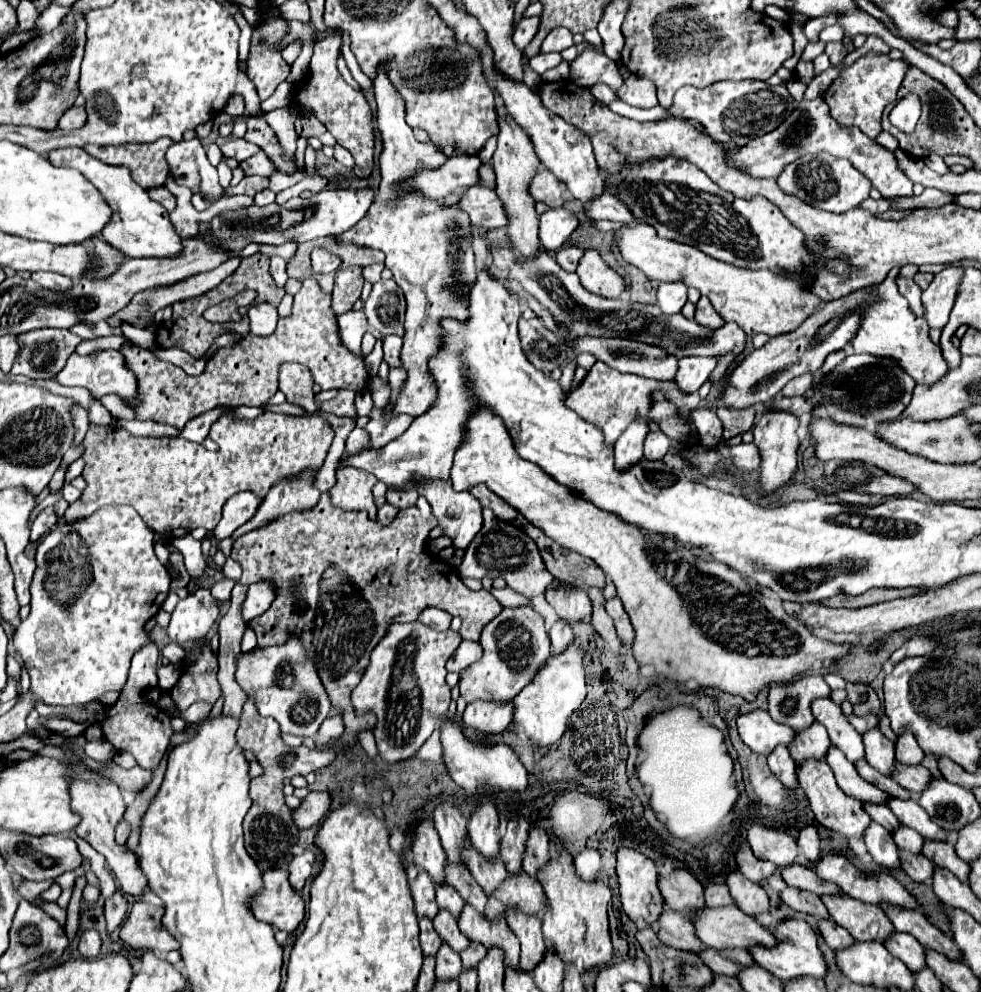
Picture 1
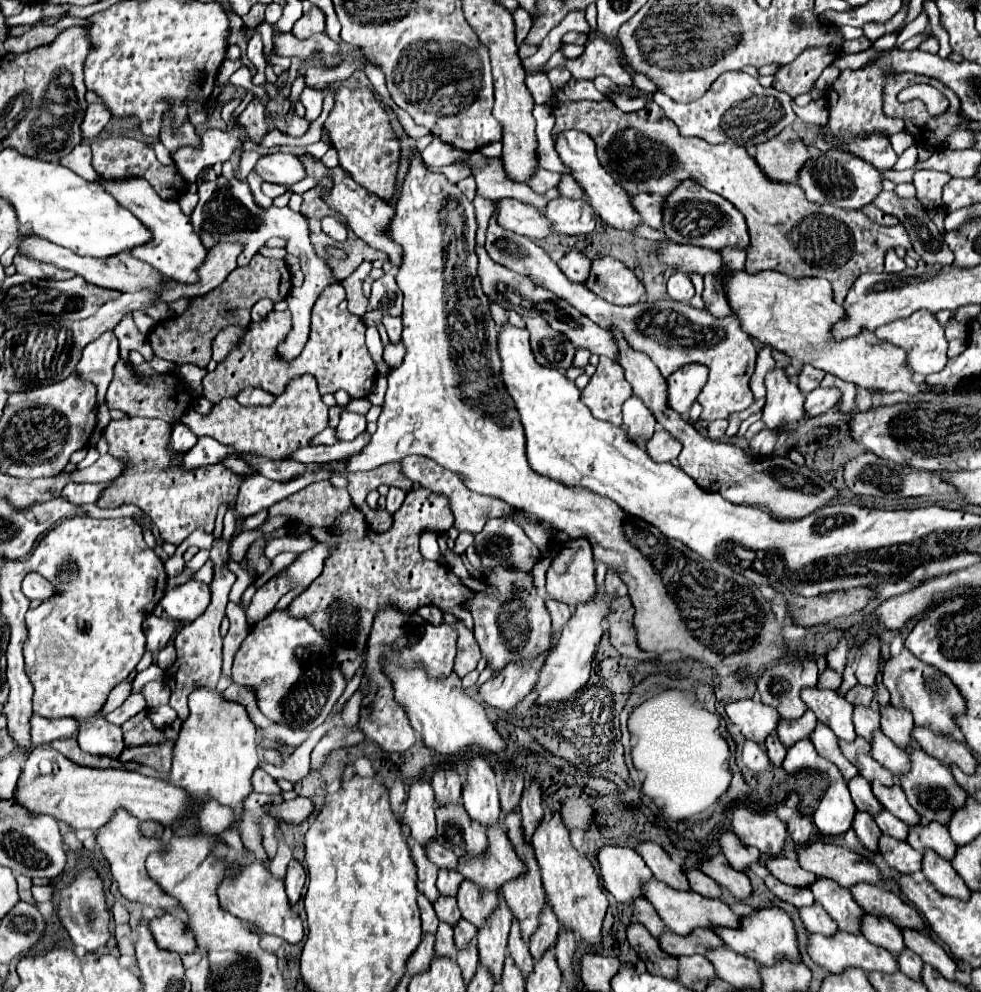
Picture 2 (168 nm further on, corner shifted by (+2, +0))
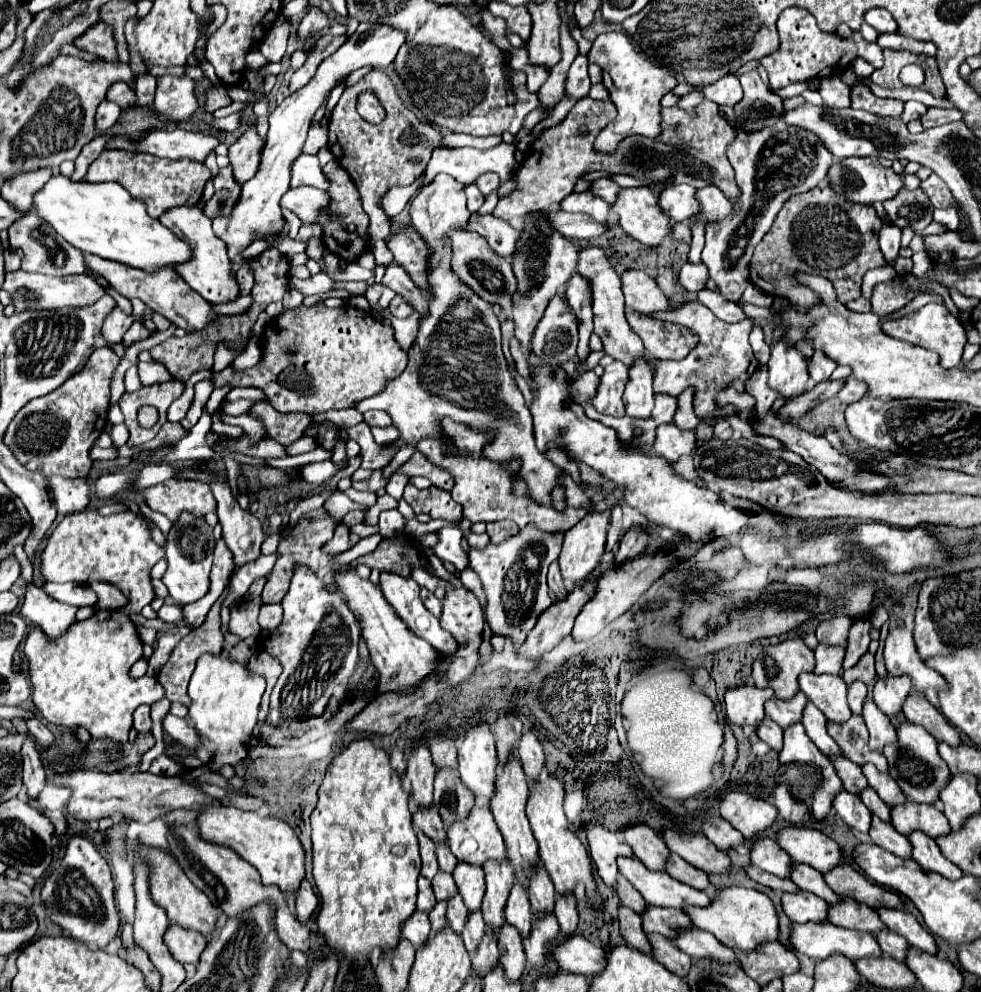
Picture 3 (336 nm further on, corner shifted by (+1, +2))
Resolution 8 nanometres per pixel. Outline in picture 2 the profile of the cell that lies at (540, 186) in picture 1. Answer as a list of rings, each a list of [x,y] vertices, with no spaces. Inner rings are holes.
[[[561,174],[561,180],[557,184],[557,192],[559,192],[559,196],[571,198],[571,200],[583,198],[583,190],[579,190],[579,184],[569,174]]]

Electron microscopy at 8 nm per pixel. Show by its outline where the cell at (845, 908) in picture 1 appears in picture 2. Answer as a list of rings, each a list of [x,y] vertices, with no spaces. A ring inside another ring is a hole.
[[[817,880],[815,886],[811,886],[815,900],[827,910],[827,914],[837,922],[839,930],[861,934],[861,920],[865,916],[865,910],[851,898],[851,892],[847,888],[841,888],[833,880]]]

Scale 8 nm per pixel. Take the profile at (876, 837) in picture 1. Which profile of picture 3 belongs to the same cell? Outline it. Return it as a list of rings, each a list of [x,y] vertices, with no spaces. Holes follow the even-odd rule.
[[[842,788],[832,800],[832,808],[850,828],[856,828],[860,832],[868,832],[872,812],[864,806],[864,802],[860,800],[858,794],[850,794]]]

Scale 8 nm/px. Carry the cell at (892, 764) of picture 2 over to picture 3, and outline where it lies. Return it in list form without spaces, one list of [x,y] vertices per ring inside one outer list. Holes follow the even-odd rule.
[[[866,698],[862,716],[864,716],[868,732],[870,732],[870,748],[872,750],[882,750],[884,744],[896,740],[896,728],[888,720],[888,716],[878,710],[878,706],[874,704],[872,698]]]

